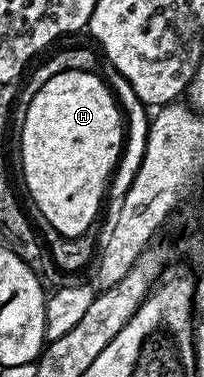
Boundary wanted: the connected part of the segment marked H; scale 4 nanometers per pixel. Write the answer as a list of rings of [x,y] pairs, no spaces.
[[[94,70],[85,71],[66,71],[65,73],[57,73],[57,77],[53,77],[50,81],[45,81],[45,85],[41,85],[41,89],[37,89],[37,97],[33,97],[33,101],[29,101],[29,109],[25,113],[25,121],[19,132],[17,146],[19,146],[19,155],[23,158],[23,183],[27,186],[30,202],[37,205],[37,209],[41,209],[41,213],[45,213],[45,218],[53,225],[53,229],[65,233],[67,239],[77,239],[88,234],[87,231],[95,223],[95,218],[99,215],[99,206],[103,203],[103,190],[107,187],[107,178],[111,175],[111,170],[115,167],[115,162],[119,159],[119,150],[123,147],[123,119],[119,116],[119,107],[111,100],[111,91],[95,76]]]

